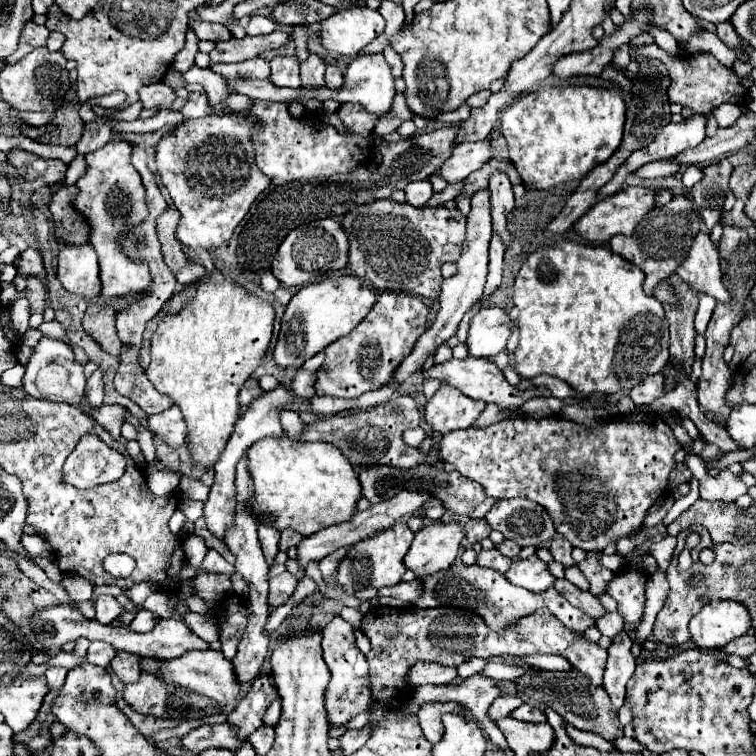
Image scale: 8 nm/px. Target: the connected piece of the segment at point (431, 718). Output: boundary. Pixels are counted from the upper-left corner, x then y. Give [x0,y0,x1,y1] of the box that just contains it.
[418,703,464,745]

